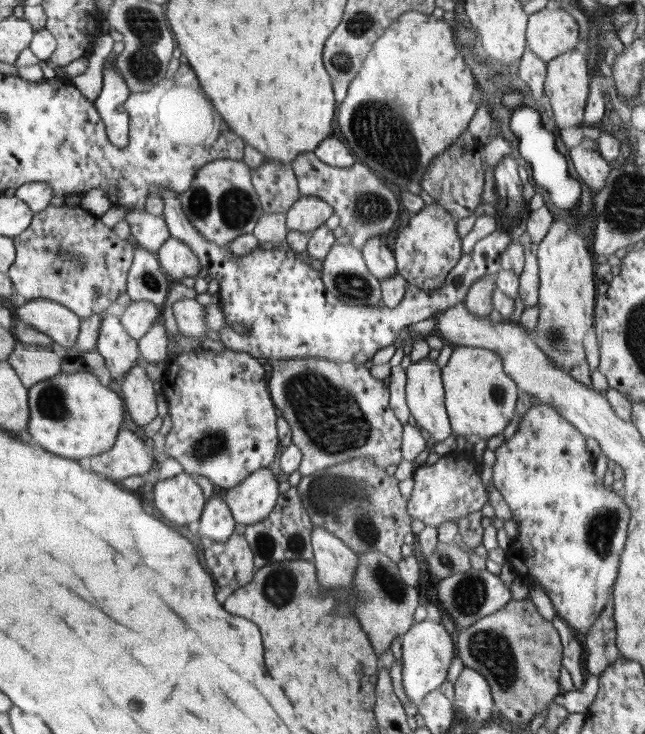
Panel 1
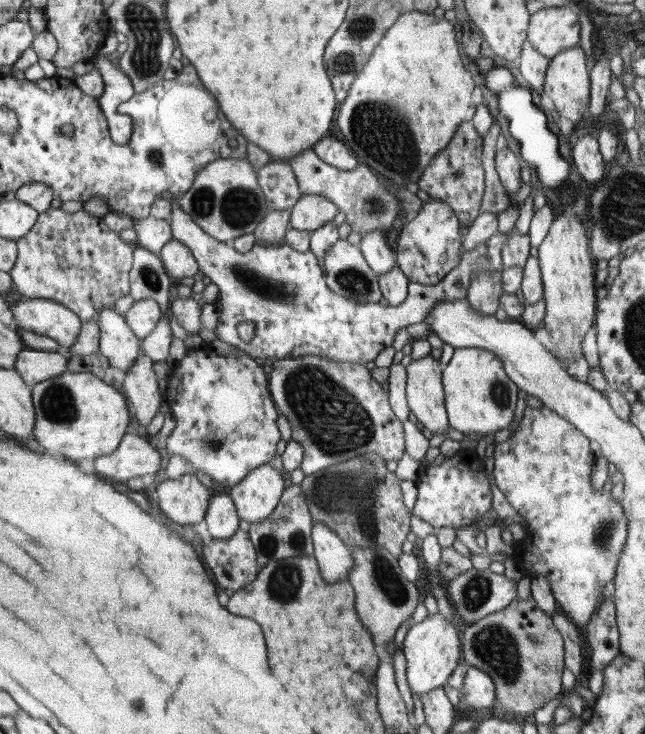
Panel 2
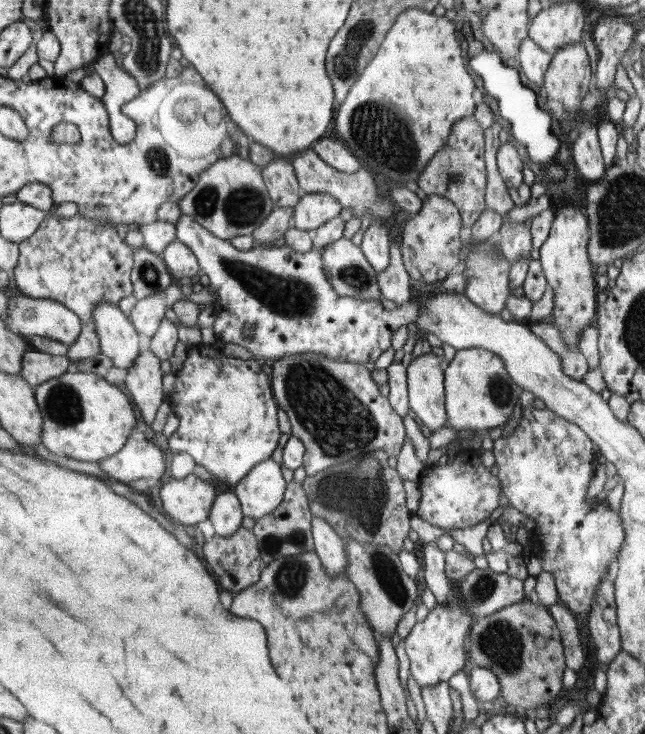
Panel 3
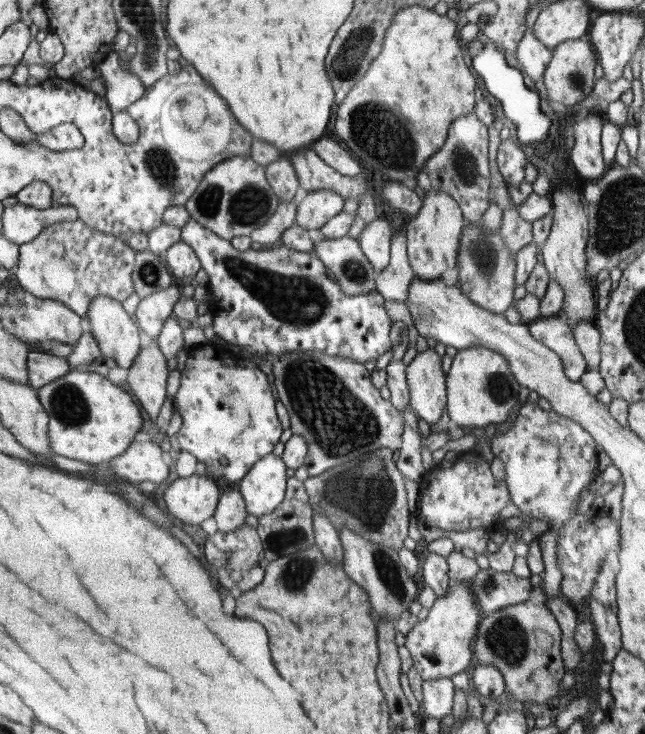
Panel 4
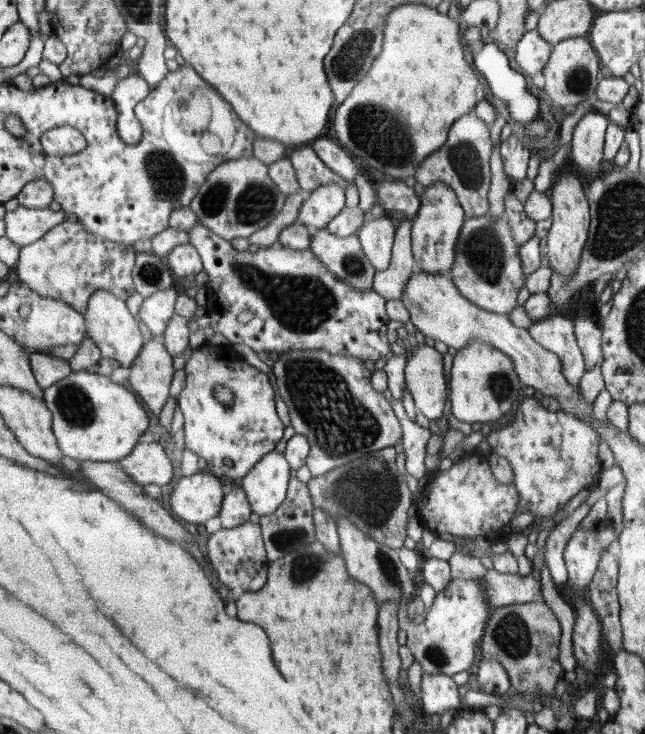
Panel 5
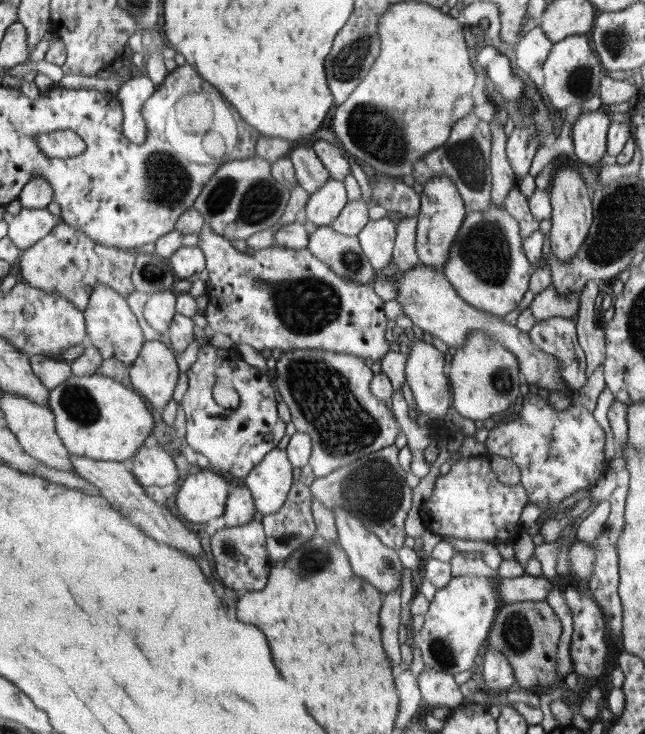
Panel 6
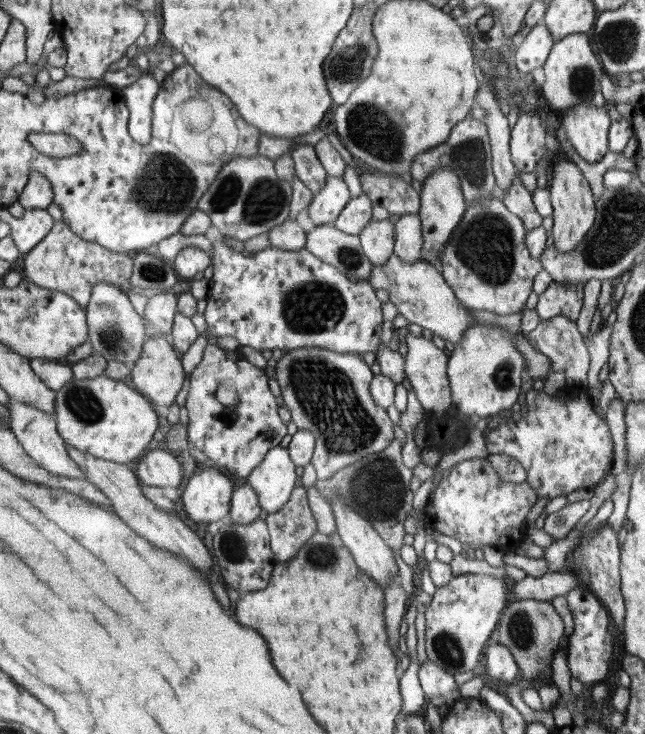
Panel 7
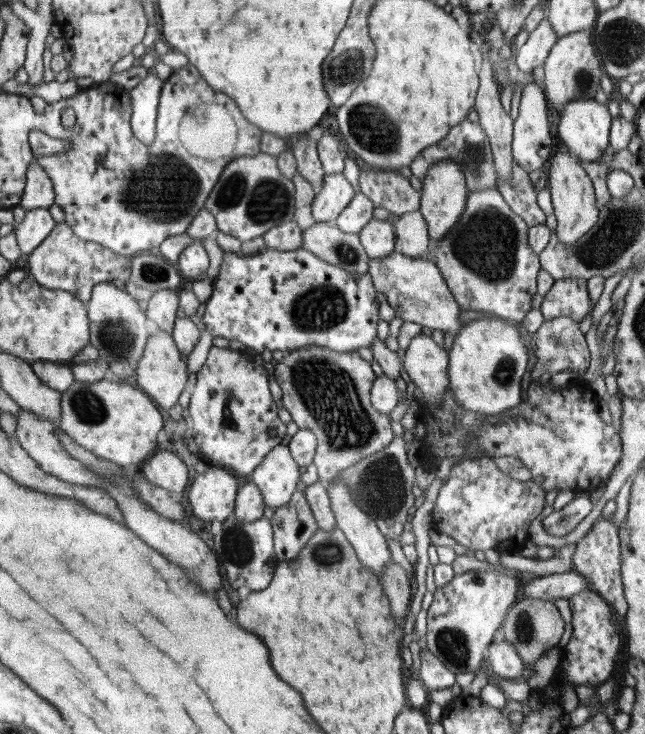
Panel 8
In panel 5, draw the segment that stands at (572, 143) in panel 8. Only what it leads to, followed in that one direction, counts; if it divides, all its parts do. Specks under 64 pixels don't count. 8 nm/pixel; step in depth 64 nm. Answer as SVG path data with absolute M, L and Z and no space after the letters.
M592 111L586 113L574 128L569 158L578 164L586 178L603 175L600 164L605 159L603 152L608 127L607 116Z

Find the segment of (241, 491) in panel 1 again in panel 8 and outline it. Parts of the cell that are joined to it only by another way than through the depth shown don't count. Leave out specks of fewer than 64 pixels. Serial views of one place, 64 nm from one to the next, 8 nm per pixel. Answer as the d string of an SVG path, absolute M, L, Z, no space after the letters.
M289 446L272 450L249 476L263 493L264 504L272 510L289 504L300 482L300 466L291 455Z

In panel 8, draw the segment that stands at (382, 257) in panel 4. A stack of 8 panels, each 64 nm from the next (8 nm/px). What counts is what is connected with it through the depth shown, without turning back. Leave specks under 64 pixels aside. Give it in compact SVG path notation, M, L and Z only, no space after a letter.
M373 218L358 236L370 259L383 259L395 251L395 228L387 220Z

